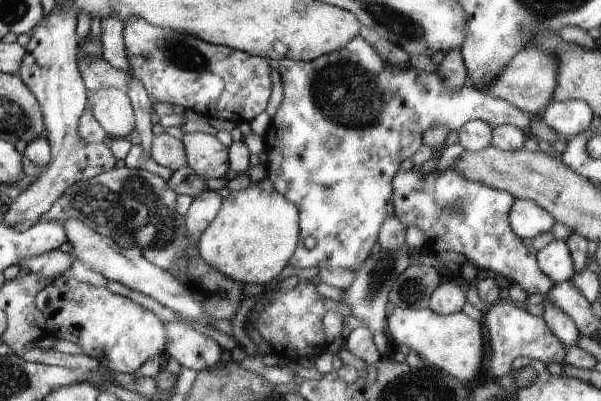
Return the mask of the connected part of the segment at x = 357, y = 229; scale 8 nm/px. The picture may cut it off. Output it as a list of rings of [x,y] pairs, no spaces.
[[[360,35],[340,51],[314,61],[282,58],[277,69],[284,97],[263,135],[263,144],[268,156],[266,177],[300,210],[300,243],[289,261],[295,268],[342,267],[354,271],[356,265],[368,260],[376,239],[380,239],[381,225],[396,212],[392,198],[393,177],[400,163],[420,149],[422,134],[427,129],[445,125],[449,131],[456,132],[470,120],[482,120],[494,128],[510,124],[528,133],[530,121],[534,119],[509,101],[493,98],[468,85],[452,92],[436,72],[421,72],[411,65],[390,68]]]

